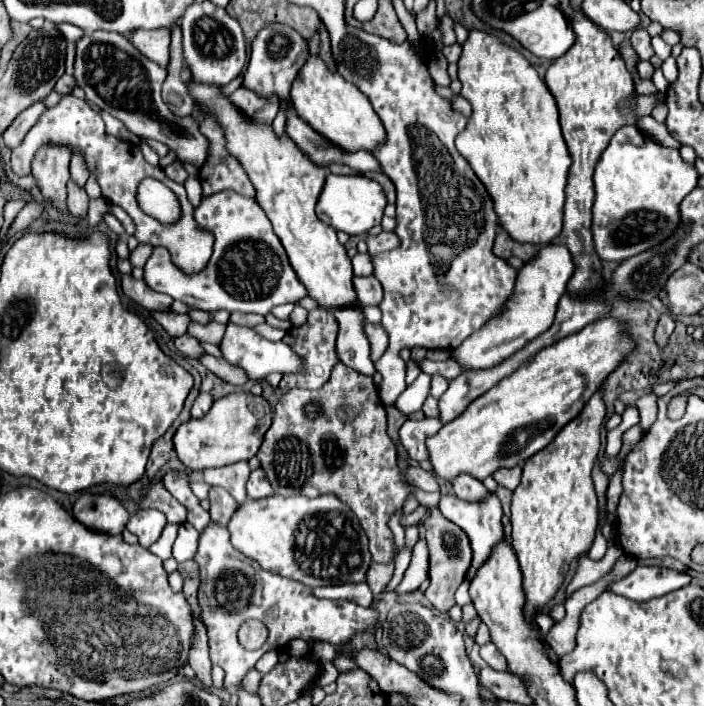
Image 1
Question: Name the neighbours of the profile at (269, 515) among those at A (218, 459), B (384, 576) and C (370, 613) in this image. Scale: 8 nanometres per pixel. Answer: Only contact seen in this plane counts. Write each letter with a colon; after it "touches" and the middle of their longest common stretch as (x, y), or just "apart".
A: apart
B: touches (367, 571)
C: touches (260, 565)

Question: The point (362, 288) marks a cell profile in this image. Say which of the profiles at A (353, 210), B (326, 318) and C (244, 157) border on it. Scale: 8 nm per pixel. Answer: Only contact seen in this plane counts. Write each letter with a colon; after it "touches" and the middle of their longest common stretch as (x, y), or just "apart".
A: apart
B: apart
C: touches (354, 290)

